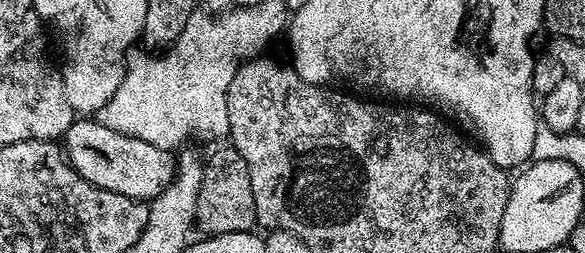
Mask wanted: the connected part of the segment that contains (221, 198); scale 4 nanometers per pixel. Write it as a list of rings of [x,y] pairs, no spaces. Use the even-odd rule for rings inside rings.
[[[232,147],[218,149],[210,158],[205,158],[200,179],[200,195],[196,195],[196,211],[194,221],[203,229],[203,234],[217,235],[219,233],[249,233],[255,228],[256,199],[252,197],[252,178],[248,175],[248,163],[244,163],[244,155]]]

